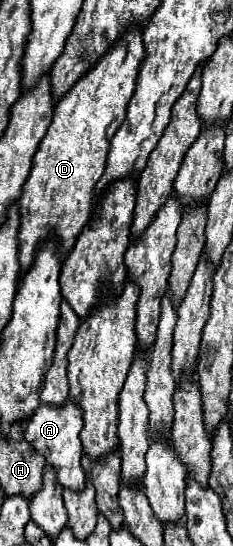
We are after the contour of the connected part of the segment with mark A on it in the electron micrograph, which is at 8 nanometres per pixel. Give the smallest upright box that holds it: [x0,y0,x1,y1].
[25,399,87,491]

